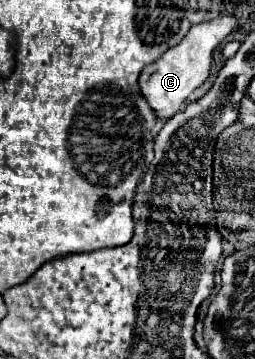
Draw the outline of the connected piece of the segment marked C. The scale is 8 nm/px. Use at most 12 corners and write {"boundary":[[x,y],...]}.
{"boundary":[[233,16],[191,26],[141,70],[139,88],[169,120],[207,80]]}

